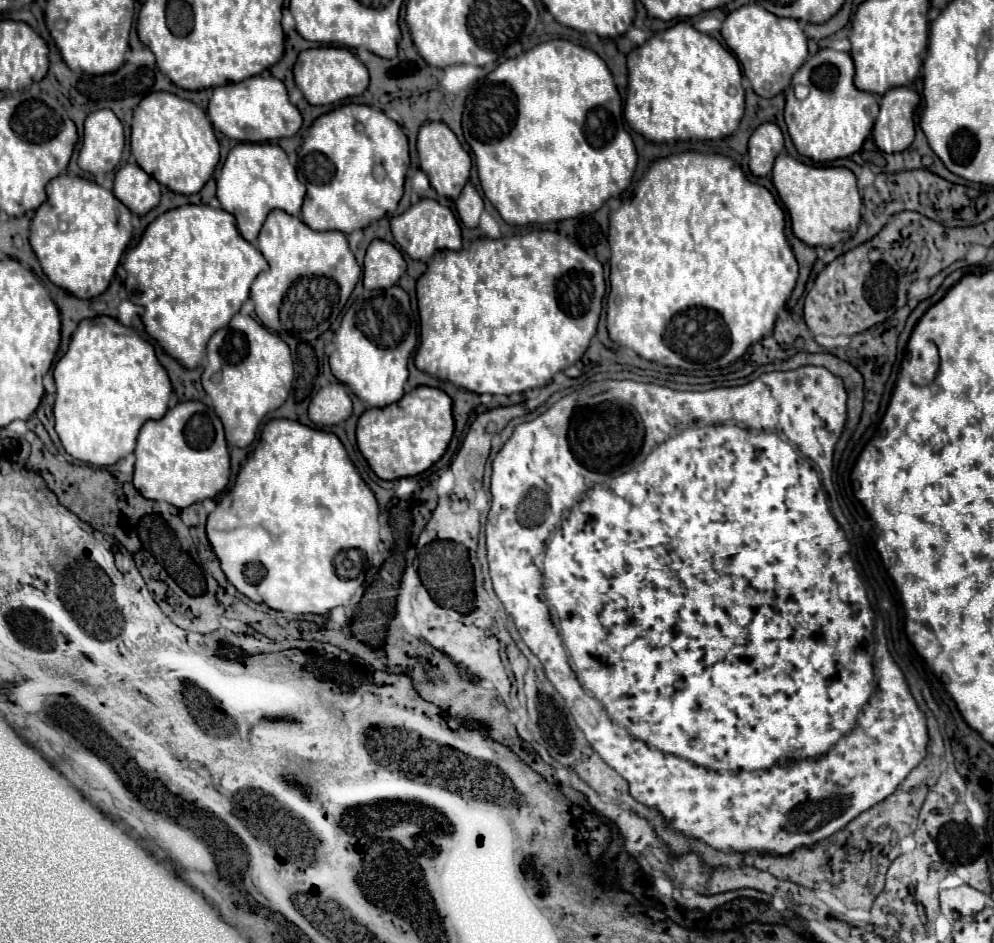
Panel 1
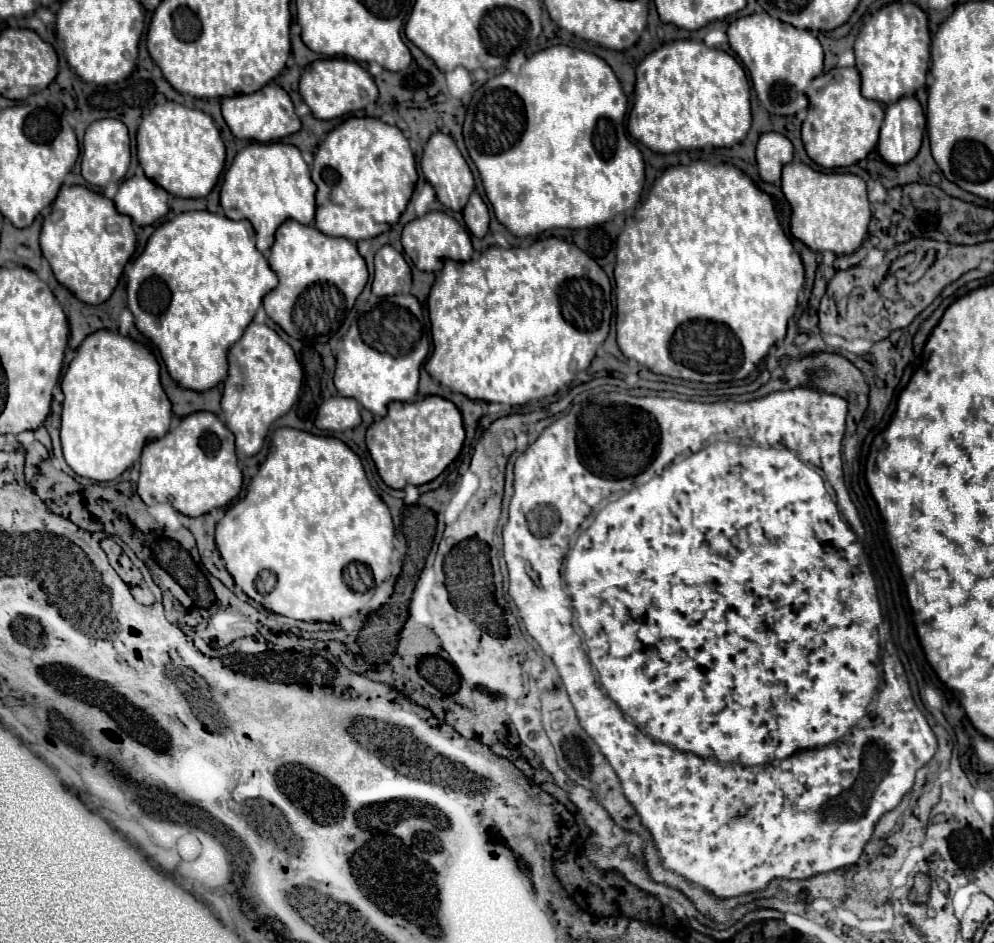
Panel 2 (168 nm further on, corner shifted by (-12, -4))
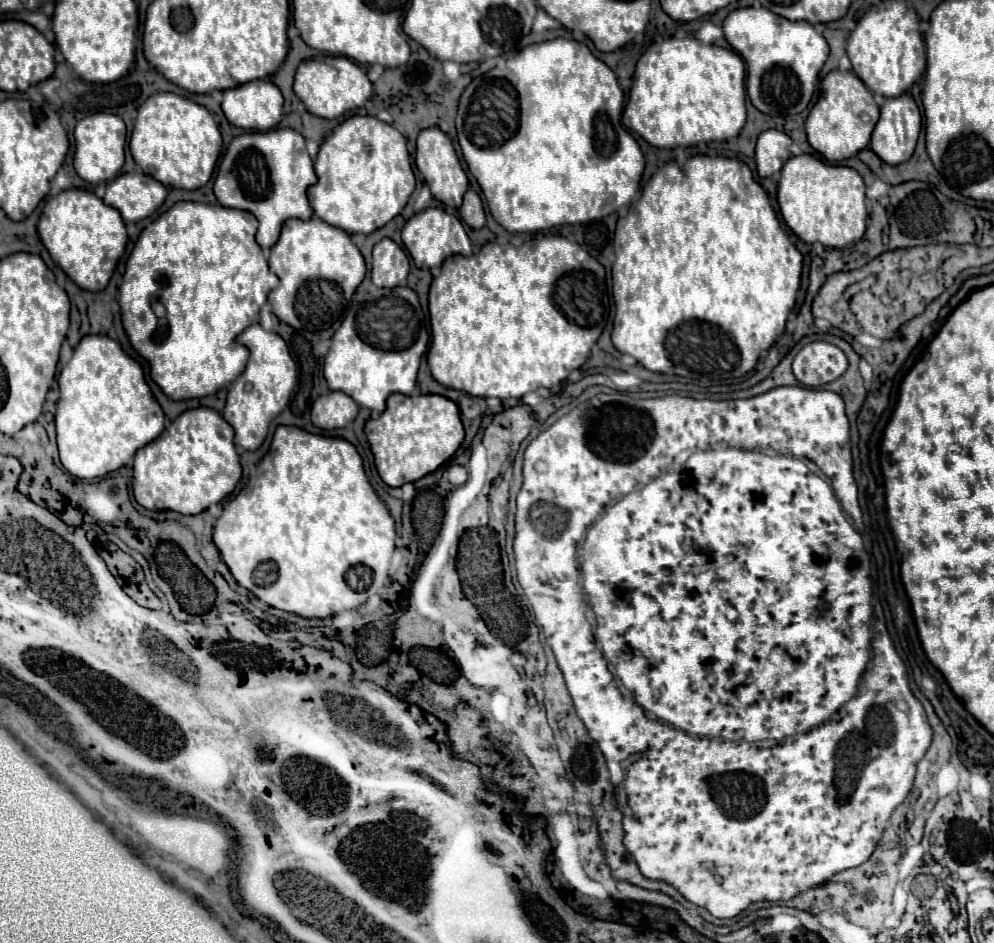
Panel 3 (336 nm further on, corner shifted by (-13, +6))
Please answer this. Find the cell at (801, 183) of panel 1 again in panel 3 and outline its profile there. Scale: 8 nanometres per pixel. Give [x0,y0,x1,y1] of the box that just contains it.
[777,154,865,248]

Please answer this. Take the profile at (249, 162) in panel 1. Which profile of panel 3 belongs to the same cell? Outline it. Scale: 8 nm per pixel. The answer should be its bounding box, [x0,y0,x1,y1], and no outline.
[213,128,317,256]

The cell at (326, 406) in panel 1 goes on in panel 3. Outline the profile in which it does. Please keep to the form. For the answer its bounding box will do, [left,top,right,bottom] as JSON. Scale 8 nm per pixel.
[311,392,359,430]

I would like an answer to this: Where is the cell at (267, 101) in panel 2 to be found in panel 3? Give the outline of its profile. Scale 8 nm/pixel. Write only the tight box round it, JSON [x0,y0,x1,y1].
[221,80,283,130]

